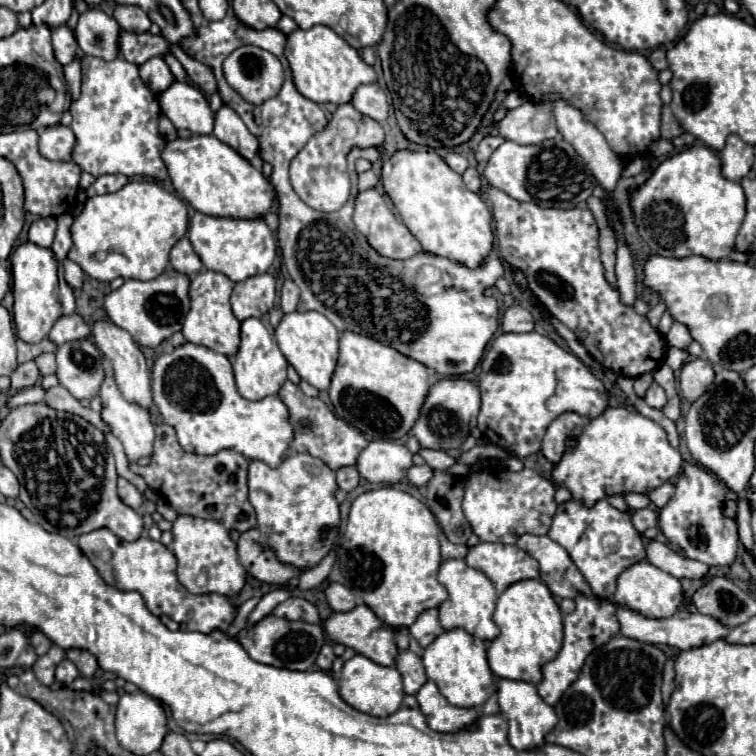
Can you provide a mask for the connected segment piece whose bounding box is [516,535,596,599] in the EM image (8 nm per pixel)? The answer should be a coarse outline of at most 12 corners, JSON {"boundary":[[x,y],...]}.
{"boundary":[[548,535],[516,543],[540,565],[540,581],[562,599],[596,597],[570,555]]}

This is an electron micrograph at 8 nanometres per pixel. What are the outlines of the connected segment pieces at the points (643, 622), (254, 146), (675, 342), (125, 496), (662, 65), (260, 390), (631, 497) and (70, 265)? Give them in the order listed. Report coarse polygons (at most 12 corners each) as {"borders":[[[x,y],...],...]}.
{"borders":[[[614,603],[620,635],[680,651],[726,637],[708,615],[648,619]],[[230,107],[216,111],[212,135],[246,159],[258,139]],[[672,323],[668,347],[686,349],[692,343],[688,327]],[[118,479],[118,495],[128,507],[138,509],[144,501],[130,481]],[[654,49],[648,57],[656,71],[668,69],[666,51]],[[260,319],[240,327],[232,359],[244,399],[276,395],[286,357]],[[628,493],[624,498],[634,510],[646,508],[651,502],[648,495]],[[64,261],[64,279],[72,289],[80,289],[84,273],[74,261]]]}

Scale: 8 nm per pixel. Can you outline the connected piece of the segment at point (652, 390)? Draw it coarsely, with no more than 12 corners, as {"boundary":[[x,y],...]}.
{"boundary":[[652,383],[644,395],[650,407],[662,409],[666,393],[658,383]]}

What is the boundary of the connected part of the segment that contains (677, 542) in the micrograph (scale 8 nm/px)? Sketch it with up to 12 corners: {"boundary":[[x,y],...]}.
{"boundary":[[684,463],[660,531],[686,557],[730,565],[720,481]]}

